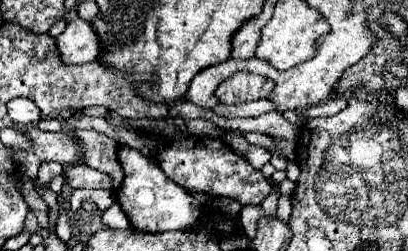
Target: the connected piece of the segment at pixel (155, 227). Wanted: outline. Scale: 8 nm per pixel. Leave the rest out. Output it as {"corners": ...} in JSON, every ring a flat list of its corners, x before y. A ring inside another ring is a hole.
{"corners":[[119,145,117,155,125,171,125,179,117,191,117,201,135,229,149,231,149,233,161,233,161,231,173,231,173,229,185,231,197,223,201,215,201,203,193,195,189,195,181,185,173,183,161,171,161,167,157,167,141,151,127,145]]}

